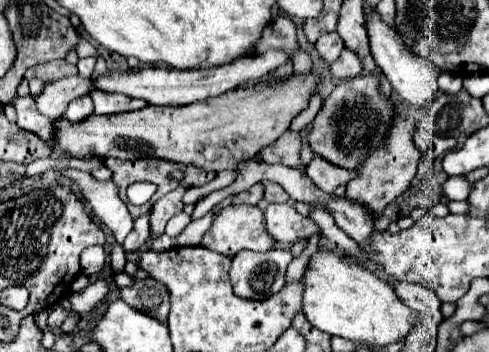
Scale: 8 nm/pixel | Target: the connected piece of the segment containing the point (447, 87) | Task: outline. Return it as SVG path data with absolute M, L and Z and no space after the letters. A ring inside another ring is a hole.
M441 73L439 75L439 91L455 95L461 91L461 77L453 73Z

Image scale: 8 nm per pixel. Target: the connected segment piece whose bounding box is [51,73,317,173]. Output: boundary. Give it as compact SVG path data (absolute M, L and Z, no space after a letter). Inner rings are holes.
M291 75L283 83L261 83L251 89L233 89L211 97L207 101L183 105L183 107L155 107L147 105L139 111L119 113L111 117L91 115L79 125L69 125L65 117L53 123L53 155L69 153L83 159L85 155L117 157L123 161L137 161L139 157L159 157L183 165L195 165L213 173L225 169L237 169L253 159L261 147L273 143L293 117L307 109L309 97L317 87L317 75L307 77Z

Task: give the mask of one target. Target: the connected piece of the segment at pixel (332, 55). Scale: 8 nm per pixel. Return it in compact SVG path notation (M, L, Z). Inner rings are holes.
M325 33L325 35L321 35L319 39L317 39L317 43L315 43L315 49L317 49L317 53L319 53L319 57L327 63L327 65L333 65L335 61L337 61L337 57L339 57L339 53L343 51L343 41L341 41L341 37L337 35L337 33Z

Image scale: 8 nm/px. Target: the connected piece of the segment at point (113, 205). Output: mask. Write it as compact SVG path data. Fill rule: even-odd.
M59 169L59 171L69 175L79 185L93 213L113 231L115 239L125 239L127 233L131 231L129 223L133 223L133 219L127 211L127 205L119 199L117 187L111 181L101 183L85 171L77 171L77 169ZM123 217L129 217L129 219L123 219Z

